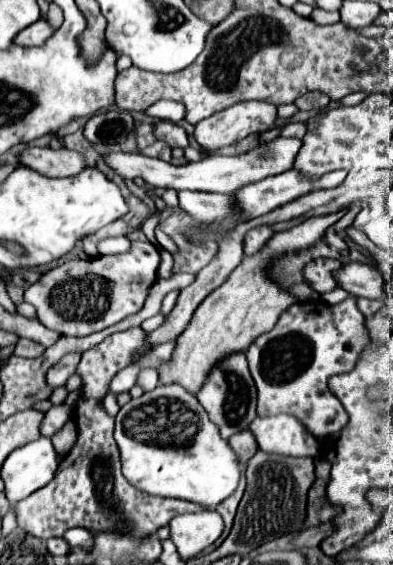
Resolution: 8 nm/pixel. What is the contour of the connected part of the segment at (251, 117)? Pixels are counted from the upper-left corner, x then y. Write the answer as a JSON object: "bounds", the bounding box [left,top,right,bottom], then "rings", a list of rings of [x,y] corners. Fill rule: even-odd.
{"bounds":[193,101,277,155],"rings":[[[247,101],[247,103],[237,103],[237,105],[231,105],[227,107],[225,111],[219,111],[203,121],[199,121],[195,125],[195,131],[193,131],[193,137],[195,141],[203,147],[203,151],[209,155],[221,147],[227,147],[227,145],[233,145],[241,139],[245,139],[247,135],[251,133],[263,133],[267,131],[269,127],[273,127],[277,119],[277,107],[275,105],[269,105],[269,103],[255,103],[255,101]]]}

